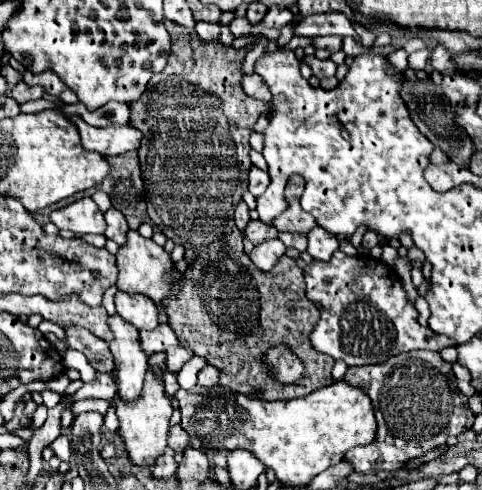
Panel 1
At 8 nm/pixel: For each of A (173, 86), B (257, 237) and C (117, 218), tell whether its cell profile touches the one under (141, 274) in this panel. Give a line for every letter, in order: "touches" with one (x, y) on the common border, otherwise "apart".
A: touches (173, 294)
B: apart
C: touches (125, 238)

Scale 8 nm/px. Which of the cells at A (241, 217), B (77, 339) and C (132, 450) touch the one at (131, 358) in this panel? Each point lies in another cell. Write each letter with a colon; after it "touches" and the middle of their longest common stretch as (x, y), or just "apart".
A: apart
B: touches (111, 356)
C: touches (140, 392)

